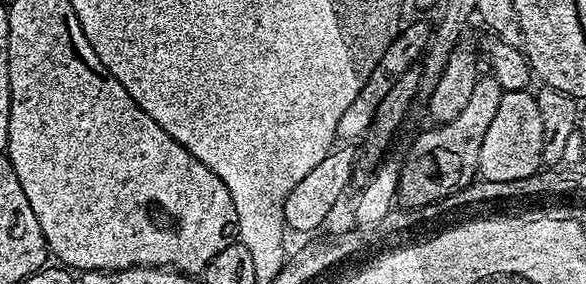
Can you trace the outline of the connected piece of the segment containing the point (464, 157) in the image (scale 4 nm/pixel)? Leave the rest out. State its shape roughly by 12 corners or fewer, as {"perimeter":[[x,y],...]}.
{"perimeter":[[480,75],[469,106],[410,141],[398,203],[441,202],[479,176],[504,90]]}

